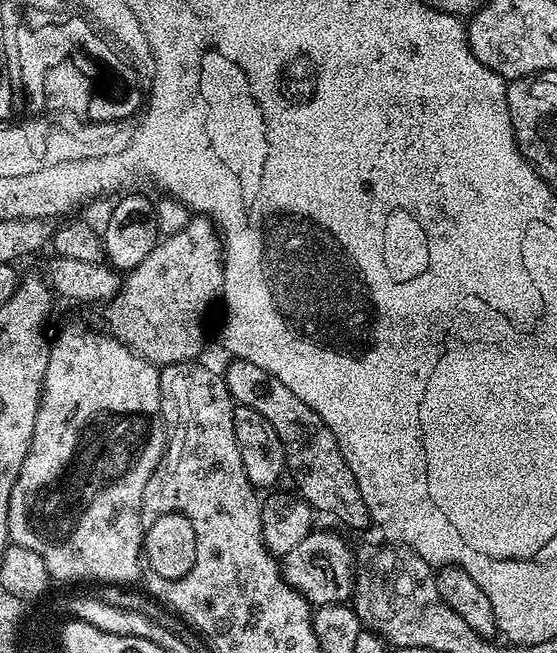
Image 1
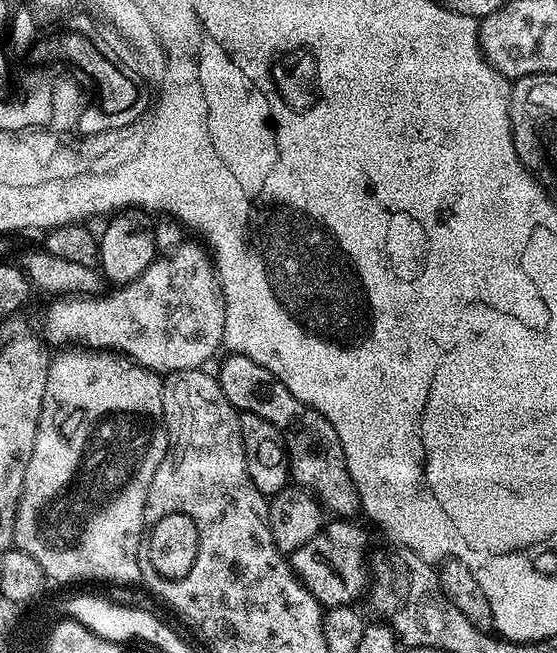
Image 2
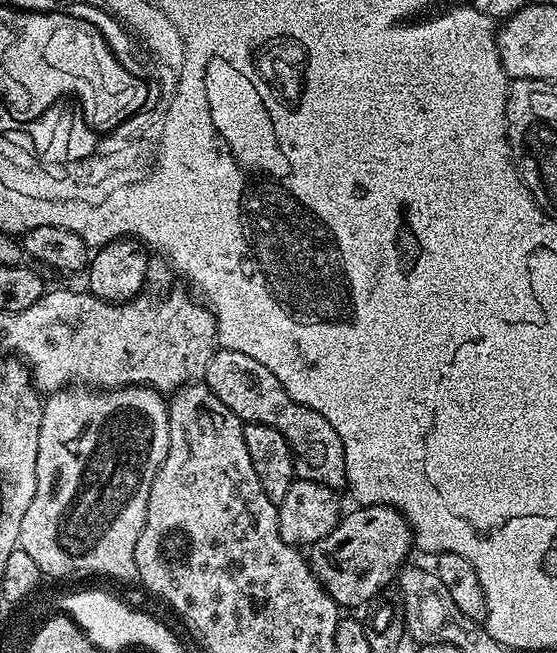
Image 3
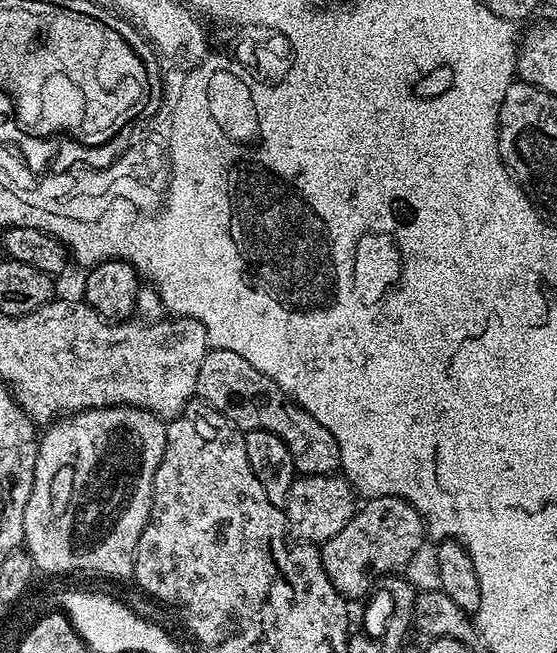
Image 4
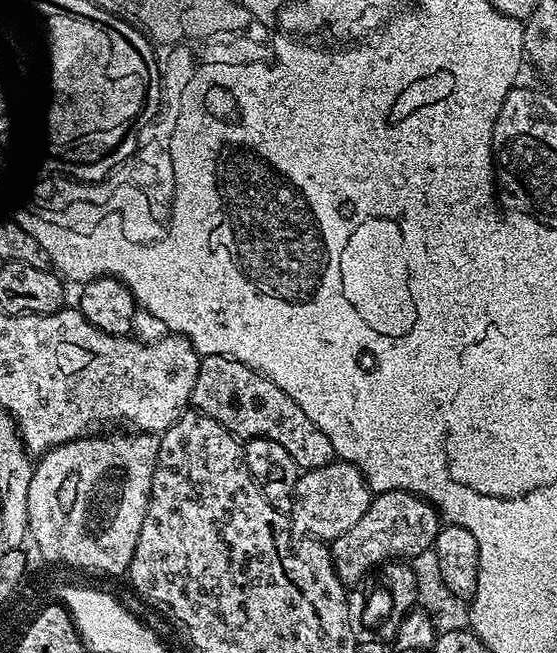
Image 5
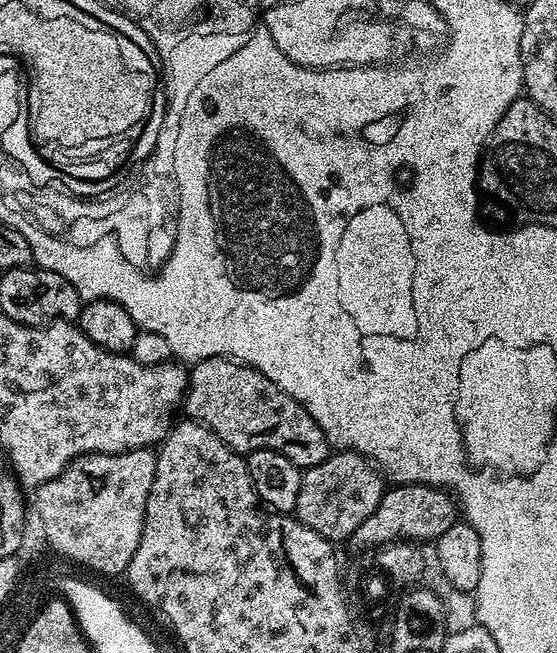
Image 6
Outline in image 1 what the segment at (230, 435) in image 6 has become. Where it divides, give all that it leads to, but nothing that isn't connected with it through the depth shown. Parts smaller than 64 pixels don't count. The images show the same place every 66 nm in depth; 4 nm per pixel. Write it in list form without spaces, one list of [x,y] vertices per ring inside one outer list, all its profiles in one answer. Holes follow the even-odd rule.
[[[233,359],[228,369],[223,369],[222,375],[233,401],[242,406],[250,406],[278,430],[278,438],[284,447],[284,463],[287,475],[292,475],[296,483],[295,491],[303,496],[317,513],[325,512],[336,520],[341,520],[348,528],[364,528],[372,524],[372,514],[368,504],[362,498],[362,490],[358,490],[358,482],[346,466],[346,458],[338,446],[338,438],[302,402],[287,386],[282,386],[274,374],[266,374],[262,366],[254,366],[254,362]]]

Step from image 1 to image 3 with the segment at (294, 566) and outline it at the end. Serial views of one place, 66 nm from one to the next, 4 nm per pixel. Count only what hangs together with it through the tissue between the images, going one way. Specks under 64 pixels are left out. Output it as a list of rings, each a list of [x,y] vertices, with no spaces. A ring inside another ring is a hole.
[[[370,504],[367,506],[353,507],[353,512],[345,511],[340,520],[317,544],[311,545],[307,549],[308,564],[312,568],[313,574],[318,578],[318,582],[334,598],[334,602],[339,604],[341,609],[360,608],[363,604],[368,604],[380,592],[383,584],[388,584],[397,579],[401,568],[405,567],[408,551],[413,551],[414,541],[412,538],[412,528],[408,520],[396,508],[388,508],[384,504]]]

